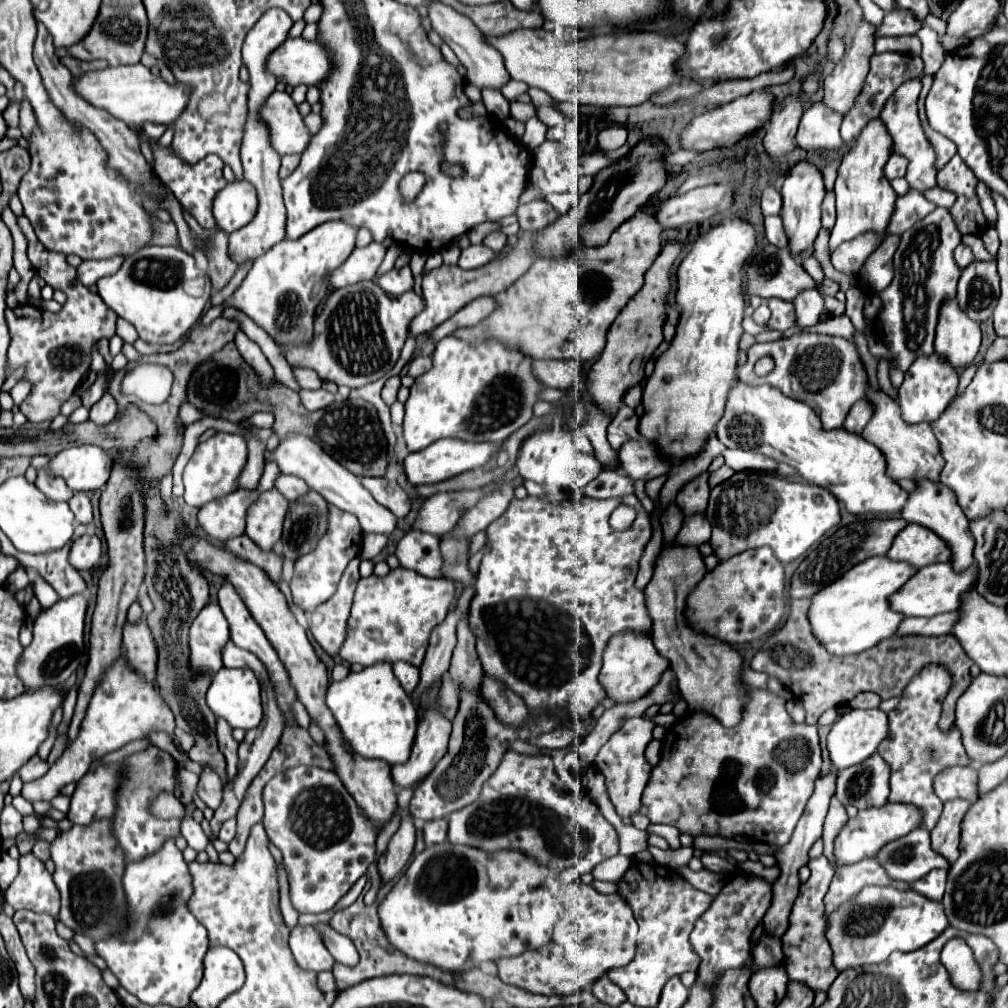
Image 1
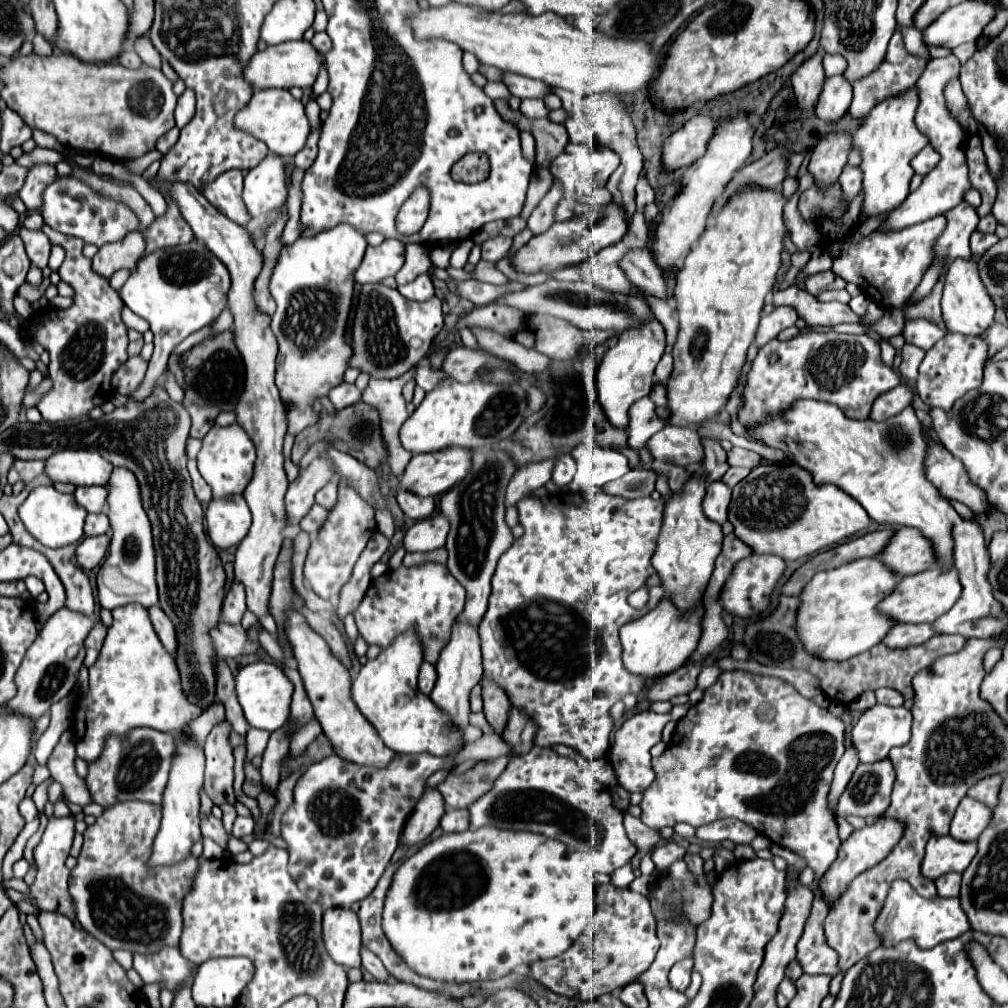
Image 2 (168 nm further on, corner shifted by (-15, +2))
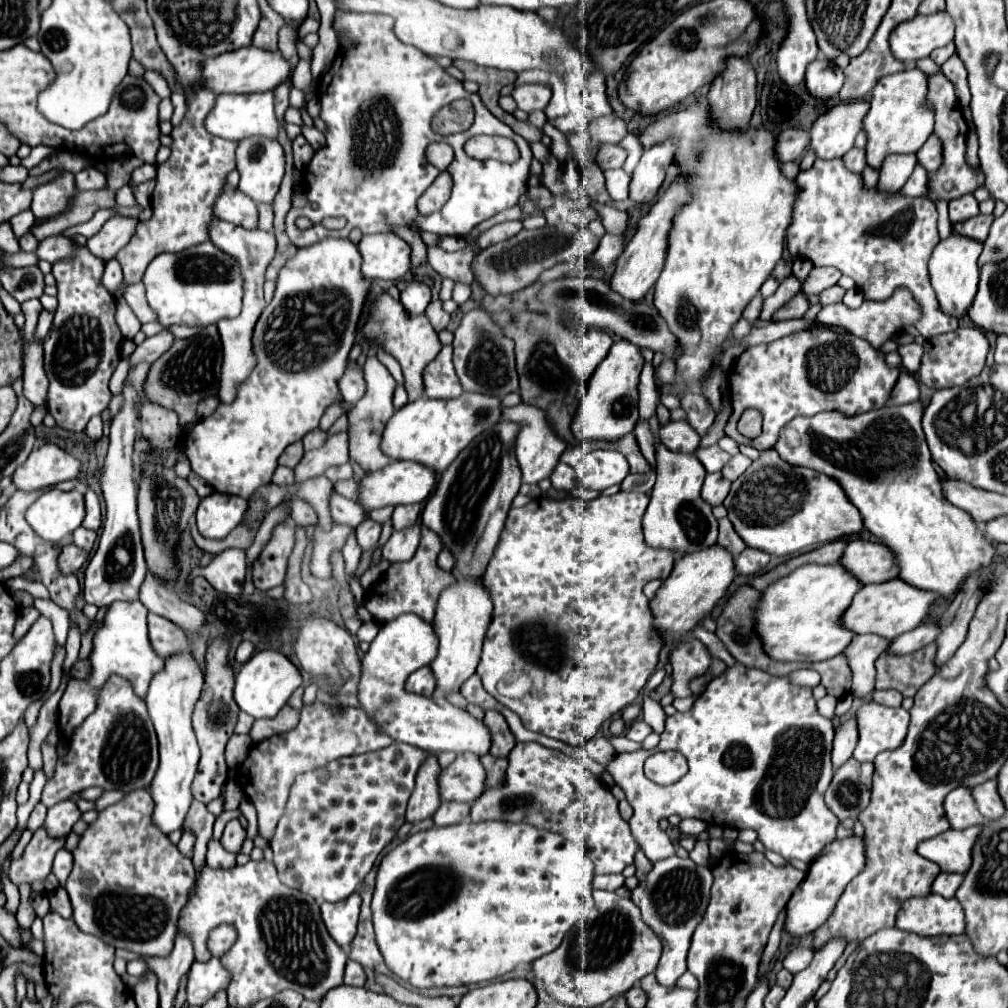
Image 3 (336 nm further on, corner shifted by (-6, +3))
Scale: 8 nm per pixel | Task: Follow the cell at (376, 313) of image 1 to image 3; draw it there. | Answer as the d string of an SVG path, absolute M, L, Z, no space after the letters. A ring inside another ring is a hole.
M381 292L377 294L367 308L365 314L365 324L361 328L363 338L369 342L375 342L377 346L381 346L387 354L391 354L403 370L405 376L405 390L409 394L409 400L417 400L423 396L423 368L439 354L439 350L443 348L435 328L431 326L431 322L427 320L425 314L419 316L407 316L407 310L403 308L403 304L395 298L389 296L389 292Z

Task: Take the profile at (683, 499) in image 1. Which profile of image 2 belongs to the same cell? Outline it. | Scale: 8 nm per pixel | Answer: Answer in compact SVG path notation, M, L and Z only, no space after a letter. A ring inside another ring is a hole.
M702 439L702 445L704 445L704 453L706 453L706 457L702 461L702 469L710 483L710 481L720 479L726 473L726 469L728 469L726 451L722 449L720 441L716 441L716 439Z

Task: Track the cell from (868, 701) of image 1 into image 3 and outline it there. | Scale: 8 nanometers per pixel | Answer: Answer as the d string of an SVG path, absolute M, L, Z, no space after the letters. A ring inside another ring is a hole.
M875 690L871 698L883 706L901 706L901 700L903 700L903 696L895 690Z

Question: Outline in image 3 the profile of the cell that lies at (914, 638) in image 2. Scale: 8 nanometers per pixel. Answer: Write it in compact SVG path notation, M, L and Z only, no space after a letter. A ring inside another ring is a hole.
M859 634L853 638L853 642L843 652L849 658L849 666L853 670L853 696L865 698L873 692L875 684L875 660L883 654L883 648L887 648L887 640L883 636L871 636L871 634Z

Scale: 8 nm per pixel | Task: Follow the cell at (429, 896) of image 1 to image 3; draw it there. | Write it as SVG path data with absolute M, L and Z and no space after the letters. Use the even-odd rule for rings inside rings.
M461 822L445 828L429 828L409 836L397 848L393 848L379 864L377 884L373 894L373 926L377 936L377 946L385 958L387 968L397 974L401 980L409 982L415 988L441 988L441 986L463 986L463 984L479 984L495 980L507 972L511 972L519 964L531 964L533 960L553 952L563 936L581 922L593 920L591 910L595 906L593 892L591 896L591 880L593 880L593 862L587 856L585 848L565 840L559 834L539 830L531 824L509 824L509 822Z

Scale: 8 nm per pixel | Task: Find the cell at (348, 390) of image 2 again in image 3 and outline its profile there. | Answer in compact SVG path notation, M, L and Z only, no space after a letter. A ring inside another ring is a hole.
M351 364L343 378L339 380L339 392L341 398L347 404L355 404L363 394L365 394L365 380L363 380L363 370L357 364Z

